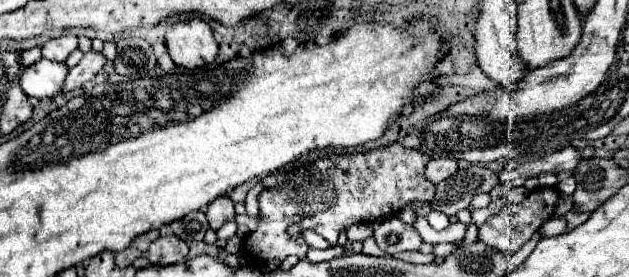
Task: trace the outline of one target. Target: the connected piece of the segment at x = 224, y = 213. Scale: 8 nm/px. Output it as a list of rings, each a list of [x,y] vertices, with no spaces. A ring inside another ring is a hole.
[[[220,196],[220,198],[216,198],[214,202],[208,204],[206,216],[208,216],[210,228],[218,230],[224,222],[234,220],[234,216],[236,216],[236,212],[234,212],[234,202],[232,202],[228,196]]]

